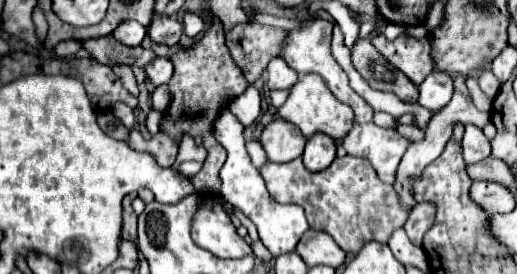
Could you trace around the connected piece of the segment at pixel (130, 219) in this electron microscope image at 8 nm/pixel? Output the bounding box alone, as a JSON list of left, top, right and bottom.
[122,195,136,241]

